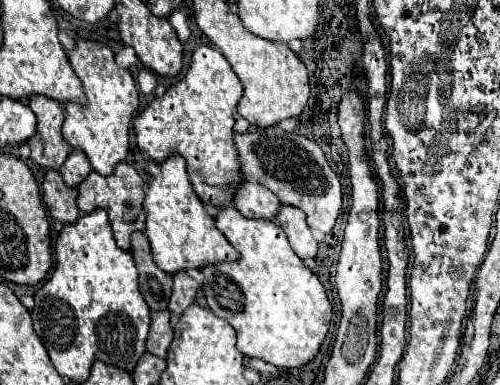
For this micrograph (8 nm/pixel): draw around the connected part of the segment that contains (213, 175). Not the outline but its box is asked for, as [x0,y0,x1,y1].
[133,47,243,207]

